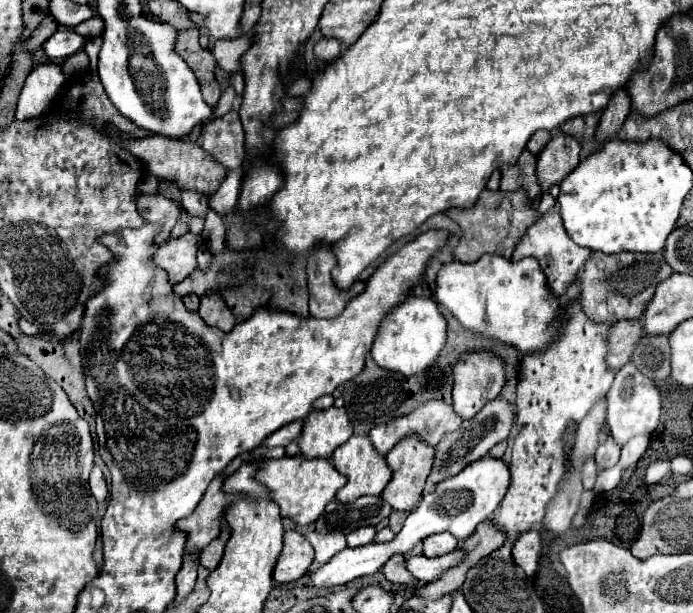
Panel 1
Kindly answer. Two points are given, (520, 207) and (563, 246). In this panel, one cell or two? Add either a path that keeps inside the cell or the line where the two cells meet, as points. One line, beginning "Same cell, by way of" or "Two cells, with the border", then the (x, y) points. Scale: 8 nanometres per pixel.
Two cells, with the border (511, 259), (513, 251), (524, 237), (524, 234), (526, 234), (526, 230), (541, 215)

